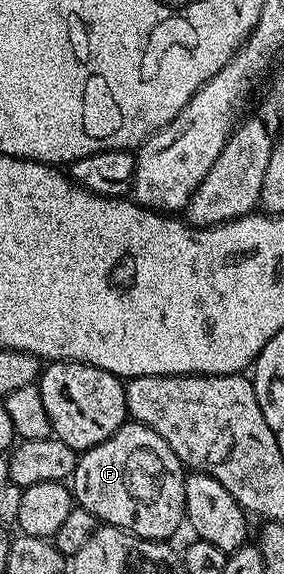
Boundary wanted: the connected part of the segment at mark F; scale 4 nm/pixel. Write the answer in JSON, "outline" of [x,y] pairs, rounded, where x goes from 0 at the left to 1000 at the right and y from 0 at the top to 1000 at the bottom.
{"outline":[[[451,733],[380,765],[275,794],[243,847],[261,875],[352,913],[521,943],[588,943],[651,911],[658,831],[623,789],[549,751]]]}

